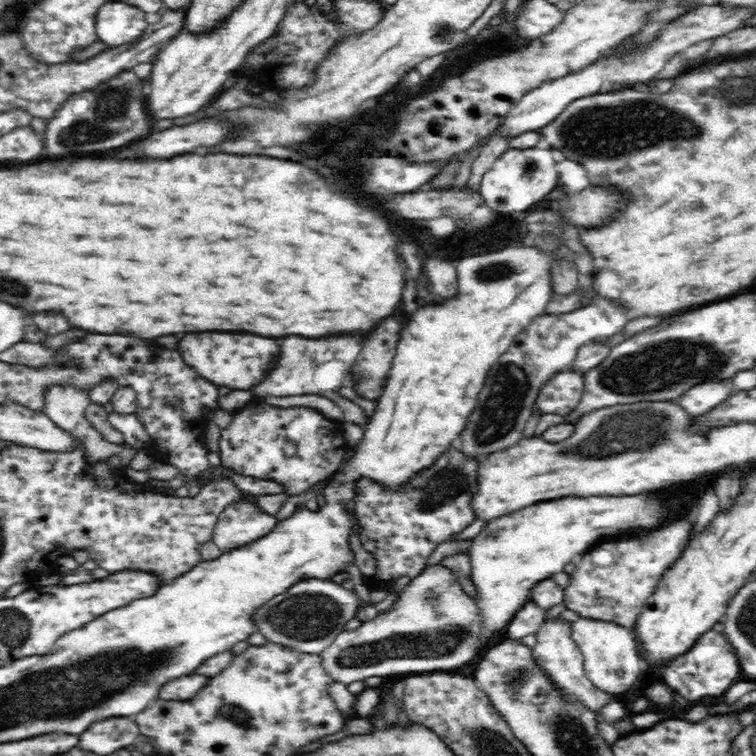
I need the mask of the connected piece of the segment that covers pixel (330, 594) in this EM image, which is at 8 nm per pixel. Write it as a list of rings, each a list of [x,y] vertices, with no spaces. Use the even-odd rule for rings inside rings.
[[[312,578],[292,584],[286,592],[270,598],[266,604],[256,607],[249,618],[254,631],[264,636],[266,643],[321,654],[344,632],[344,623],[356,616],[361,602],[355,592],[345,590],[340,584],[329,579]]]

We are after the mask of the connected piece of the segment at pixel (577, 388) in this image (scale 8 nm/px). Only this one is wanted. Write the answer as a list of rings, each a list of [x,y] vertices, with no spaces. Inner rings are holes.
[[[576,370],[556,373],[540,389],[537,407],[543,414],[565,415],[580,402],[583,390],[582,373]]]

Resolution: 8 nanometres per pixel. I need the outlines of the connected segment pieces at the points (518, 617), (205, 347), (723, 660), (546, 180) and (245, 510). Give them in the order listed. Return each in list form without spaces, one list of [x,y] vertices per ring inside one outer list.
[[[529,601],[520,607],[510,622],[506,625],[506,637],[508,640],[519,640],[526,636],[536,635],[541,630],[542,624],[545,622],[545,611],[538,608],[536,604]]]
[[[190,332],[178,340],[178,352],[184,362],[190,364],[198,374],[210,380],[216,386],[234,386],[244,390],[252,386],[266,374],[266,366],[270,366],[270,358],[278,354],[278,346],[274,340],[250,336],[250,334],[234,334],[234,332]]]
[[[712,630],[696,642],[695,646],[694,650],[682,654],[686,658],[678,658],[673,661],[674,664],[670,662],[670,666],[668,666],[670,670],[666,670],[666,674],[662,674],[662,676],[666,676],[664,682],[686,698],[702,698],[702,696],[724,694],[730,688],[730,684],[734,684],[738,680],[739,672],[738,659],[735,657],[726,636]]]
[[[552,149],[510,150],[498,157],[490,168],[479,178],[477,189],[484,200],[501,214],[521,216],[547,194],[560,181],[558,162],[552,156]]]
[[[243,491],[218,515],[211,540],[223,553],[262,540],[278,526],[276,516],[260,505],[260,496]]]

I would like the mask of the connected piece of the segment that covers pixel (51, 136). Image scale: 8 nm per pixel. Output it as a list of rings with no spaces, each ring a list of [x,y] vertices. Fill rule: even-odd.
[[[132,70],[106,81],[98,89],[74,95],[57,110],[57,114],[46,124],[42,136],[44,156],[50,162],[88,156],[94,152],[106,152],[120,148],[146,134],[148,122],[142,118],[142,80]],[[136,128],[136,132],[132,132]]]

